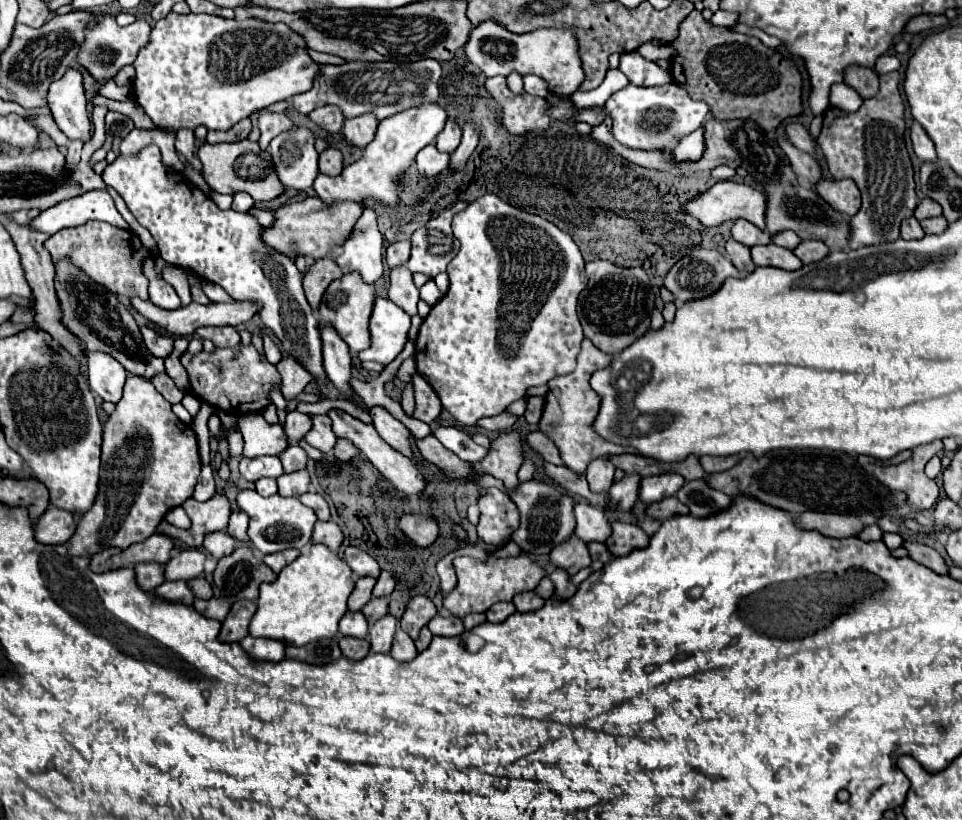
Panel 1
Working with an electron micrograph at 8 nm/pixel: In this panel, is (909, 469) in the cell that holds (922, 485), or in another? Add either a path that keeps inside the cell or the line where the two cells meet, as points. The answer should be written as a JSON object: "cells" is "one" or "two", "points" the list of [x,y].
{"cells":"one","points":[[915,477]]}

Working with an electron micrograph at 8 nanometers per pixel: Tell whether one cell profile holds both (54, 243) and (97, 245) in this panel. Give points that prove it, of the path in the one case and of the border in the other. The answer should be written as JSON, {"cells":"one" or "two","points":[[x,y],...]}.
{"cells":"one","points":[[65,242]]}

